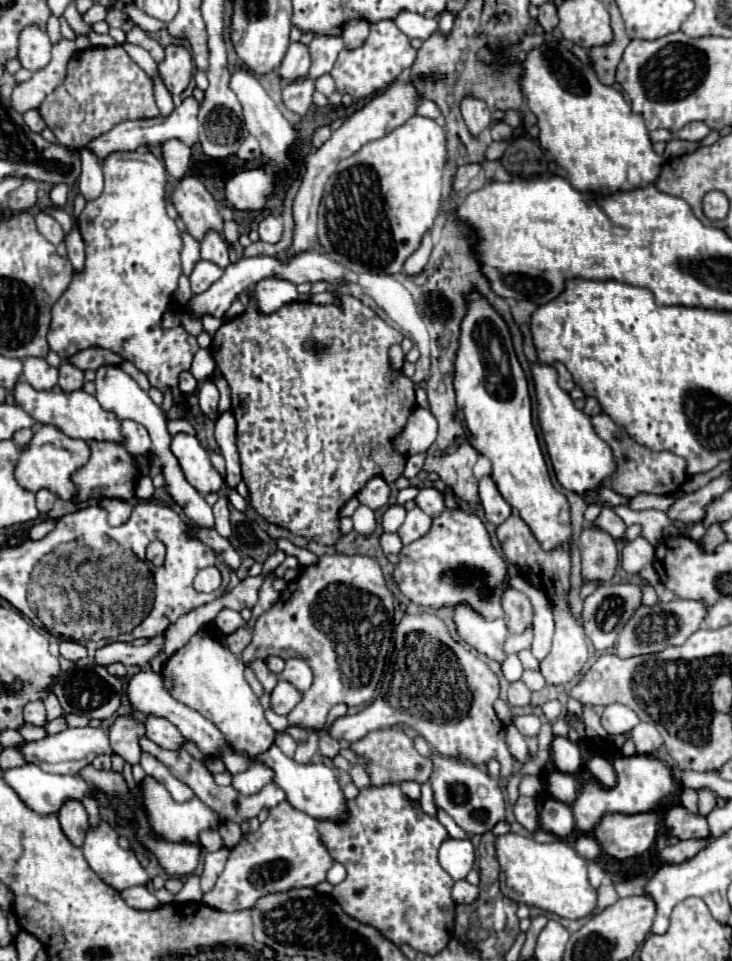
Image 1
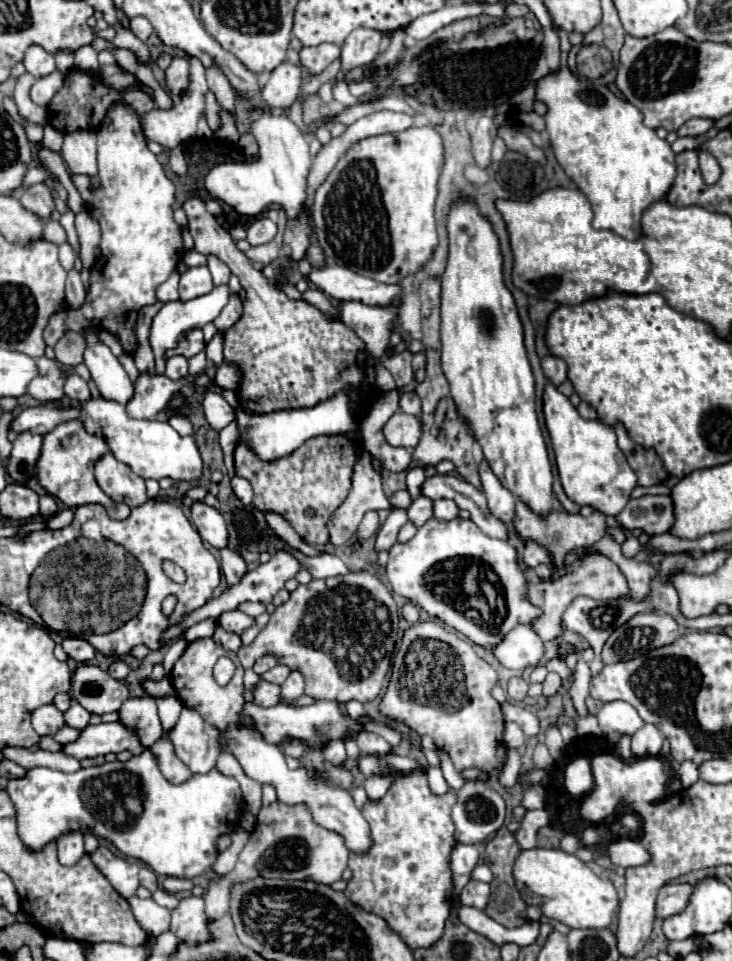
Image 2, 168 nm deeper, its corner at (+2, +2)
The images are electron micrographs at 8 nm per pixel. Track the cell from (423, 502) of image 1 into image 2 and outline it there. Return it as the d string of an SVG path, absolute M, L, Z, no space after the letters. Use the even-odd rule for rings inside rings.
M436 500L434 502L434 518L454 520L456 516L458 516L458 506L452 500Z

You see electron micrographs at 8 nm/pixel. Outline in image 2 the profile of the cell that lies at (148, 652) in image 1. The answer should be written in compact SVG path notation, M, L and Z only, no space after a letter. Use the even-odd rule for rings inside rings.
M280 550L280 552L276 552L274 556L272 556L272 560L270 562L266 562L266 564L260 564L260 566L256 566L254 570L250 570L242 580L240 580L240 584L236 584L234 588L228 588L222 596L218 596L218 598L214 598L214 600L208 600L202 608L198 608L198 610L194 610L182 624L178 624L178 626L172 626L172 628L168 628L168 632L164 632L164 642L170 642L174 636L178 636L182 630L186 630L186 628L190 628L190 626L194 626L196 622L200 622L200 620L206 620L206 618L218 618L222 612L226 612L226 610L236 610L236 606L238 604L242 604L242 602L262 602L262 604L270 604L272 602L272 598L274 598L274 594L278 592L278 590L282 590L284 588L284 584L286 584L286 580L290 580L290 578L294 578L300 570L302 570L304 566L302 566L302 562L294 556L294 554L290 554L290 552L286 552L286 550Z

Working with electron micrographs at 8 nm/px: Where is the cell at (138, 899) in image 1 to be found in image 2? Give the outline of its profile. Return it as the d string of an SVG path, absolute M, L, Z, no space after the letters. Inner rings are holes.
M132 896L128 900L138 924L152 936L158 936L162 932L168 930L170 926L170 910L158 906L152 898L138 898L138 896Z

